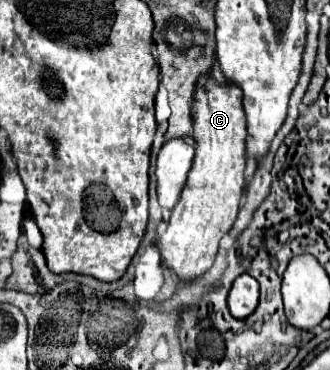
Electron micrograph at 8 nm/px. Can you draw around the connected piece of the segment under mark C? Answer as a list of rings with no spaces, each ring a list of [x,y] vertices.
[[[212,71],[200,75],[194,91],[192,123],[196,155],[188,173],[180,201],[172,209],[166,233],[158,239],[162,261],[180,281],[204,275],[216,257],[220,239],[230,231],[244,193],[246,169],[246,119],[242,111],[242,89],[226,79],[216,79]]]

